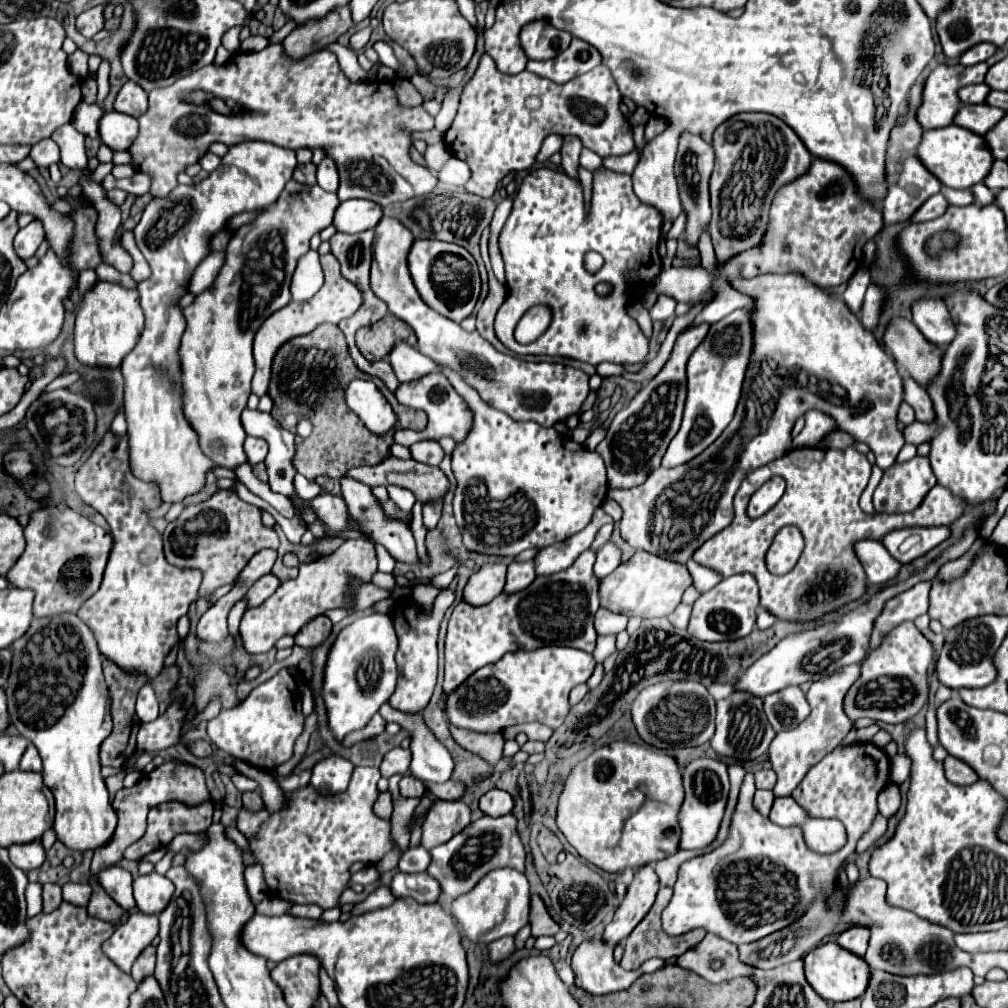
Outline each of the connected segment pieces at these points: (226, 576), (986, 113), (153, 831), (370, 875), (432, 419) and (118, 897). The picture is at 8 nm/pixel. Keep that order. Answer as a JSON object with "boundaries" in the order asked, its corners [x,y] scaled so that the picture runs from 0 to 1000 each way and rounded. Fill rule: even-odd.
{"boundaries":[[[[217,485],[205,497],[188,501],[162,529],[164,553],[174,563],[195,563],[201,566],[197,592],[205,592],[219,580],[231,578],[239,564],[257,545],[275,546],[278,536],[272,525],[259,519],[261,507],[235,493],[231,485]]],[[[955,104],[947,116],[947,124],[959,126],[969,134],[979,134],[993,118],[997,110],[977,104]]],[[[168,795],[152,801],[146,813],[144,828],[124,844],[124,852],[138,852],[154,842],[166,840],[176,826],[199,826],[209,818],[211,799],[186,801],[178,795]]],[[[362,860],[362,862],[358,862],[358,864],[354,864],[348,872],[346,872],[346,876],[348,878],[344,878],[346,882],[350,880],[350,878],[354,878],[354,876],[358,876],[360,880],[362,878],[368,878],[368,876],[372,876],[376,872],[376,866],[374,866],[374,862],[372,860]]],[[[430,368],[428,372],[422,372],[420,376],[408,378],[408,380],[398,380],[398,384],[392,388],[392,394],[398,402],[408,404],[408,406],[420,406],[426,414],[426,420],[420,428],[392,428],[392,438],[400,443],[408,443],[414,438],[436,438],[439,434],[447,434],[451,439],[457,439],[457,436],[461,436],[461,432],[465,432],[465,424],[469,422],[469,408],[465,408],[465,402],[461,400],[461,396],[457,396],[453,392],[453,388],[449,386],[449,382],[445,380],[445,376],[441,376],[441,372],[438,372],[438,368]]],[[[108,860],[104,864],[98,866],[98,876],[102,878],[102,882],[110,888],[110,892],[122,900],[124,904],[134,900],[134,892],[132,892],[132,870],[128,868],[128,864],[116,860]]]]}

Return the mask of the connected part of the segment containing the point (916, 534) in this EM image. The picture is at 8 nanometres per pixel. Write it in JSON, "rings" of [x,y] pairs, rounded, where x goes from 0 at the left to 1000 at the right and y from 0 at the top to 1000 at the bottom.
{"rings":[[[900,523],[884,527],[874,539],[892,559],[904,559],[922,549],[926,543],[934,541],[938,535],[941,535],[941,531],[941,523]]]}

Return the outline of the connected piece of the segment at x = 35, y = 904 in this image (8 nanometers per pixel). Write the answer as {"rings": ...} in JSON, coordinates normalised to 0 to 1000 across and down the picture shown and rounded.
{"rings":[[[29,876],[27,878],[25,890],[27,890],[27,908],[29,910],[41,906],[41,884],[43,884],[41,876]]]}

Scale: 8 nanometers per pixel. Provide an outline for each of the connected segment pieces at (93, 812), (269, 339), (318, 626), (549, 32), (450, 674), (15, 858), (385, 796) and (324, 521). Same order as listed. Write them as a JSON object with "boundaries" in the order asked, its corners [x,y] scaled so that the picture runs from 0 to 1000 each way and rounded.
{"boundaries":[[[[74,608],[33,614],[29,626],[13,638],[13,664],[5,680],[11,717],[21,731],[31,733],[43,753],[43,775],[55,789],[57,832],[72,844],[96,844],[112,830],[116,820],[116,807],[106,789],[104,775],[98,767],[98,739],[110,727],[108,688],[100,666],[100,650],[90,624],[80,618]]],[[[324,251],[318,253],[318,265],[322,271],[322,281],[320,285],[314,289],[314,293],[311,293],[307,299],[301,301],[293,301],[289,299],[287,303],[283,303],[279,309],[273,309],[267,316],[263,316],[263,320],[259,322],[259,326],[253,332],[253,340],[251,340],[251,352],[253,352],[253,362],[255,368],[251,372],[251,390],[261,394],[267,388],[267,378],[269,378],[269,362],[271,362],[271,352],[275,352],[275,346],[279,346],[285,336],[293,336],[299,332],[307,332],[307,328],[311,328],[313,324],[316,324],[318,320],[336,320],[338,316],[348,314],[356,305],[358,305],[358,289],[354,287],[352,281],[346,281],[346,277],[342,277],[336,269],[336,259]]],[[[316,610],[316,612],[309,614],[305,620],[301,620],[291,632],[293,632],[293,640],[314,642],[318,636],[324,634],[326,628],[328,628],[326,612],[324,610]]],[[[527,21],[517,29],[517,47],[525,59],[541,61],[549,59],[553,53],[561,51],[566,43],[566,35],[551,29],[547,23]]],[[[584,545],[576,549],[564,564],[551,568],[547,572],[533,572],[517,588],[509,588],[509,590],[497,588],[479,602],[467,602],[461,596],[457,596],[447,610],[443,632],[441,632],[441,678],[439,678],[441,688],[449,686],[455,678],[459,678],[475,662],[495,656],[503,646],[533,644],[539,640],[559,640],[559,642],[570,642],[570,644],[586,648],[590,642],[588,610],[594,604],[594,590],[592,590],[594,574],[588,568],[588,559],[590,559],[590,549]]],[[[41,834],[25,836],[25,838],[11,838],[9,850],[13,858],[17,858],[19,862],[31,864],[31,862],[41,860],[41,856],[45,854],[45,842],[41,840]]],[[[380,785],[378,789],[376,789],[376,793],[374,793],[374,797],[372,797],[372,807],[376,809],[376,811],[388,811],[388,805],[390,805],[390,791],[388,791],[388,785]]],[[[322,491],[322,493],[314,493],[311,497],[307,497],[311,501],[311,505],[314,507],[316,515],[314,519],[311,521],[311,531],[313,533],[324,533],[324,525],[330,525],[330,527],[338,527],[342,523],[346,525],[354,525],[352,519],[348,517],[346,513],[346,507],[344,507],[344,501],[338,493],[330,493],[330,491]]]]}

